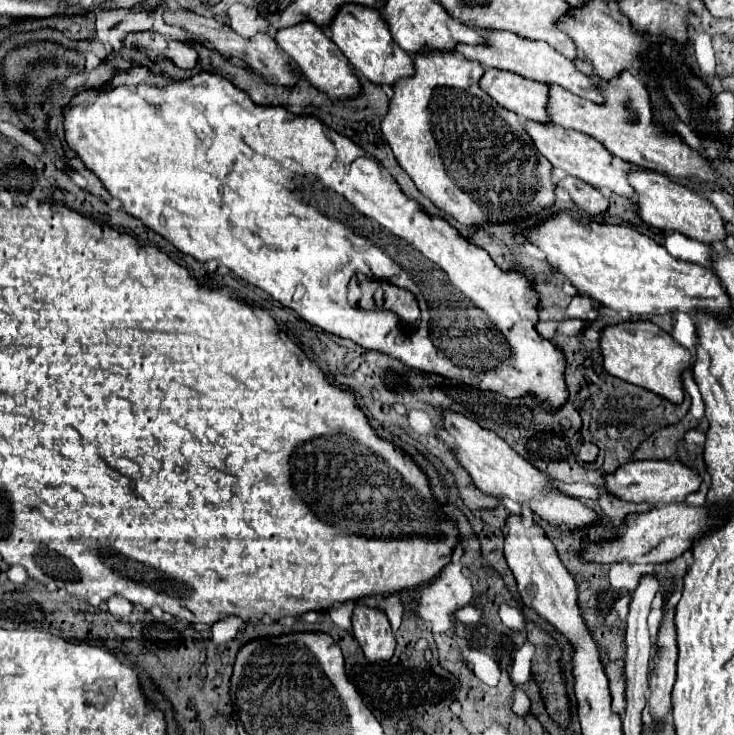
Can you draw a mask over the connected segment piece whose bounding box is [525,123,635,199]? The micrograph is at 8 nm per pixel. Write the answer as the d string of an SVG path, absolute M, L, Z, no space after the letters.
M525 123L525 127L527 127L527 133L531 135L531 139L535 141L537 149L551 161L555 171L577 177L595 189L607 189L625 199L631 199L635 195L635 189L627 181L627 167L623 163L615 163L615 155L611 155L603 145L599 145L589 135L583 135L583 133L571 131L571 129L563 129L555 123L547 123L547 125Z

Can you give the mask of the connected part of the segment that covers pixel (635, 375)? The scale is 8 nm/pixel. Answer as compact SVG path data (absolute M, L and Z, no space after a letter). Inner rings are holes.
M619 323L601 331L601 353L607 373L639 385L671 403L683 403L683 373L691 369L691 353L655 323Z

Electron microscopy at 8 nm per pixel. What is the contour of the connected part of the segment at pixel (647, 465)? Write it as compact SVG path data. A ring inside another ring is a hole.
M651 459L651 461L631 461L615 475L605 477L607 489L623 501L631 503L671 503L671 501L685 501L689 493L695 493L701 485L701 477L697 469L683 465L681 461L673 459Z

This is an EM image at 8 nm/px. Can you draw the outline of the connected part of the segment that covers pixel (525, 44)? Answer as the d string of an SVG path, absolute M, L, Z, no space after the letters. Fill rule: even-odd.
M483 31L485 39L487 39L487 47L459 47L459 53L467 59L479 61L485 69L495 67L495 69L503 69L503 71L511 71L517 73L525 79L533 79L545 85L561 85L565 89L569 89L571 93L589 99L597 105L603 103L603 95L599 91L599 87L595 85L595 81L589 75L583 75L575 63L567 57L563 57L559 51L555 51L553 47L547 47L547 43L531 43L529 39L517 39L515 35L511 35L509 31Z

